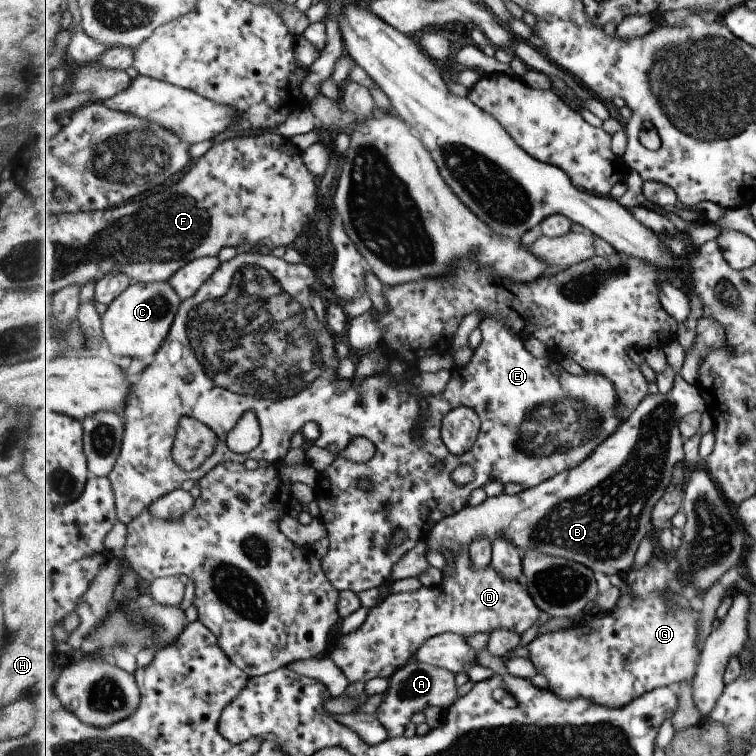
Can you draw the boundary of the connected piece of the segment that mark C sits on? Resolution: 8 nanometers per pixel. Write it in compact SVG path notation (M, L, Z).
M169 281L134 282L114 303L107 306L102 317L103 332L110 352L137 359L154 356L168 340L182 302L179 293Z

